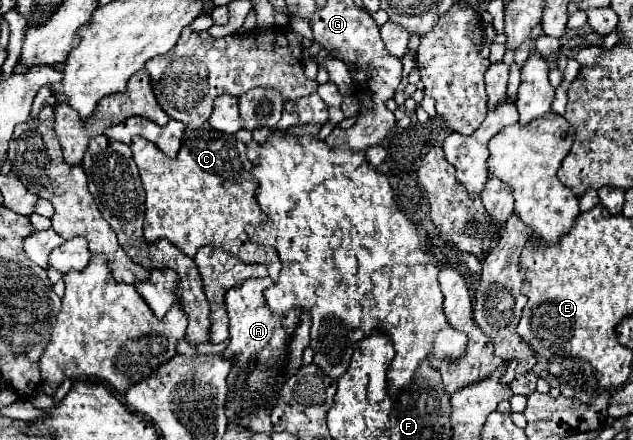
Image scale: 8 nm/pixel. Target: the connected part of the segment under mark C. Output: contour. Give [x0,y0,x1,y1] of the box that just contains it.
[131,124,281,280]

